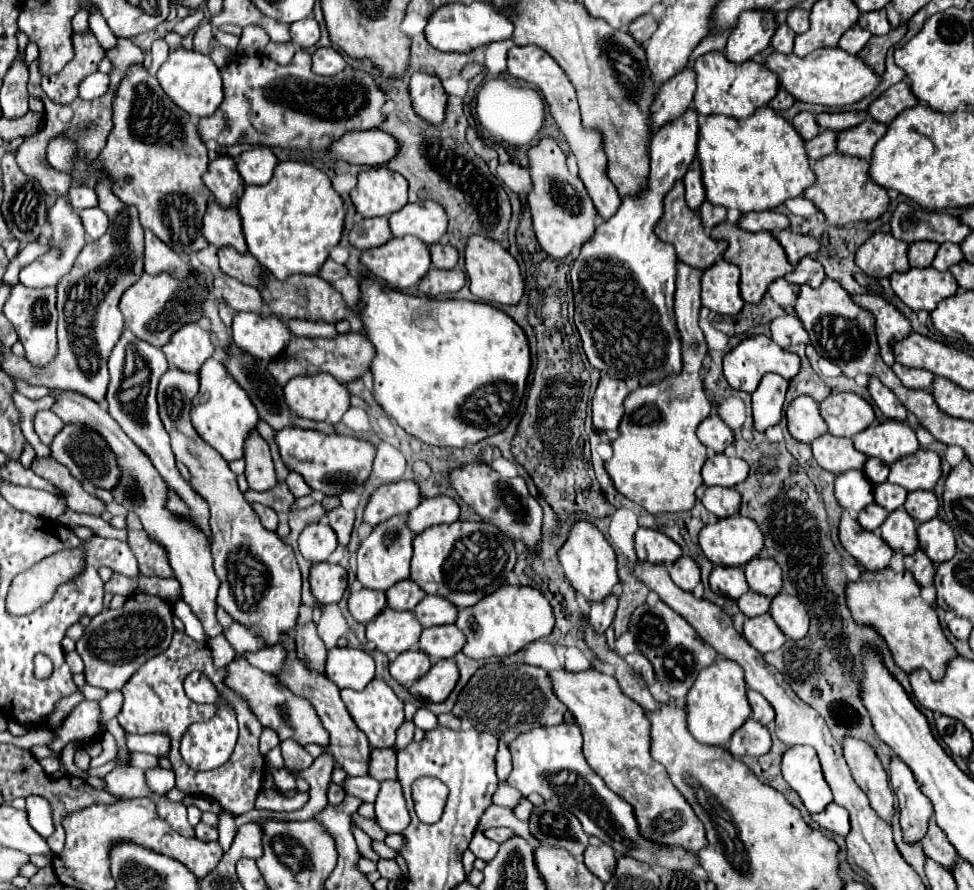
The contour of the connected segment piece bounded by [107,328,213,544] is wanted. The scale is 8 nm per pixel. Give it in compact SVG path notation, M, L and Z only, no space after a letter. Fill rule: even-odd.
M127 328L121 334L121 340L115 344L111 356L109 356L109 374L111 374L111 382L109 382L109 390L107 390L107 404L109 404L109 414L119 422L119 426L123 428L123 432L149 456L149 460L153 462L153 466L157 468L157 472L161 474L161 478L165 480L165 484L169 486L169 490L173 490L189 508L189 518L193 520L193 524L207 536L209 544L213 542L213 534L209 528L209 504L203 496L199 496L193 486L181 476L181 472L175 466L175 456L169 444L169 434L163 428L163 422L159 418L157 412L157 384L159 378L165 374L165 370L169 368L163 352L143 340L139 340L137 336L133 336L133 332L129 332Z

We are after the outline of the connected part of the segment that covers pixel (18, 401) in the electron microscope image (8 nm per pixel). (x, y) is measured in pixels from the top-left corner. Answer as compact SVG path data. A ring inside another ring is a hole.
M19 392L13 394L13 406L19 410L19 424L21 424L21 430L23 430L23 436L31 442L31 446L35 448L37 456L49 456L49 448L45 448L45 444L39 442L35 430L33 430L33 416L35 412L39 410L47 410L51 408L53 404L53 398L51 396L45 396L45 398L39 398L39 400L31 400Z

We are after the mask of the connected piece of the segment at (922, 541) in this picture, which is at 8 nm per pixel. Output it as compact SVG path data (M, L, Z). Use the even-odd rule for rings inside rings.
M933 518L929 522L919 524L917 536L921 550L925 550L933 564L941 564L955 554L953 530L941 518Z

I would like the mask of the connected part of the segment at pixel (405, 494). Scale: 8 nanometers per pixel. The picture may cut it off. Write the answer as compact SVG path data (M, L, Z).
M401 480L393 484L381 484L369 498L363 514L363 522L371 528L377 524L399 516L409 514L419 504L419 488L413 480Z

